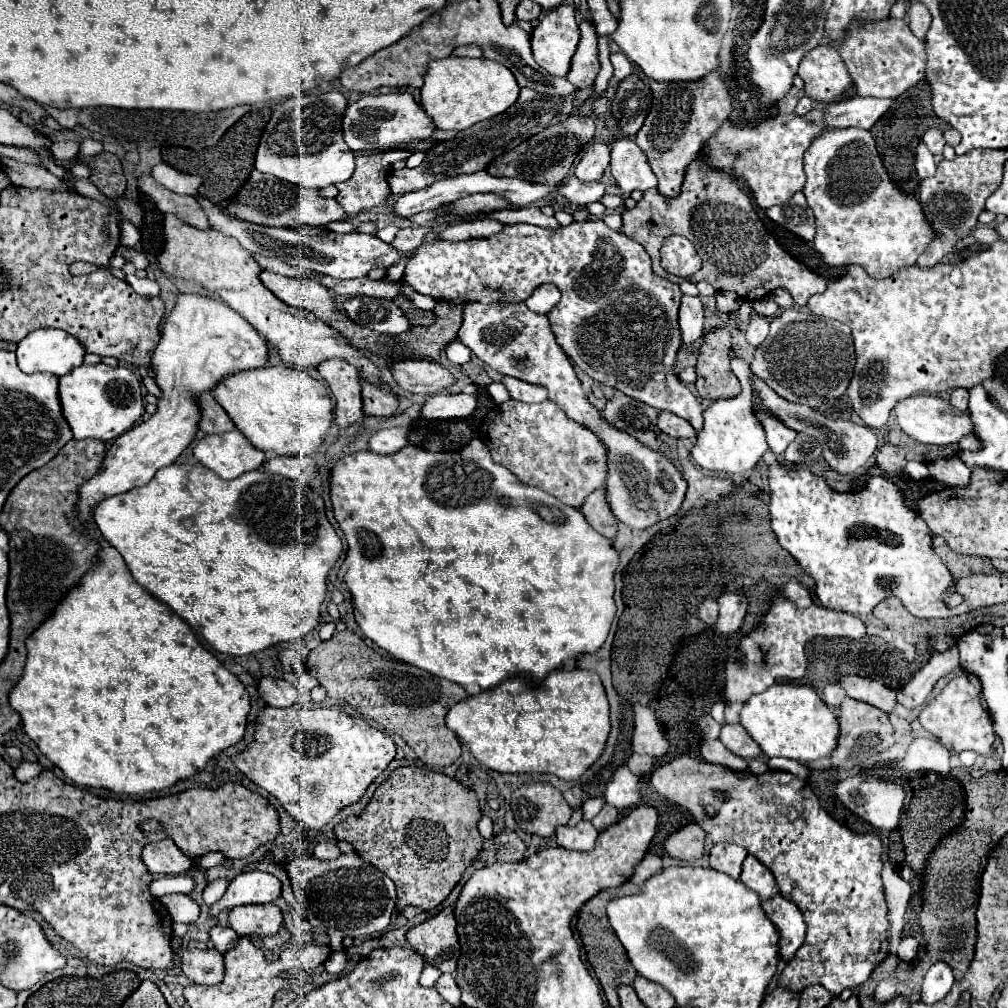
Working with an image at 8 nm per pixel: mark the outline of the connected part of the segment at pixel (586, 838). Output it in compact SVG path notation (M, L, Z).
M581 820L577 826L559 826L555 836L557 844L569 850L591 850L597 840L597 830L589 820Z

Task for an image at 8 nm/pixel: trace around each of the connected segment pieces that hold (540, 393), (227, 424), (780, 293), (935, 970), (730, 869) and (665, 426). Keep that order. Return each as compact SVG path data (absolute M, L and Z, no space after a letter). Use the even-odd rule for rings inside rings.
M503 376L501 382L513 400L519 400L525 404L539 404L547 398L547 390L537 384L527 384L527 382L511 378L511 376Z
M203 392L197 396L199 400L199 430L205 434L223 434L229 430L235 430L235 424L227 416L227 412L213 400L209 392Z
M777 288L775 292L771 292L771 294L769 294L769 298L771 298L771 300L775 300L781 308L789 308L789 306L793 304L791 294L789 294L787 290L783 290L783 288Z
M935 962L925 974L925 982L921 988L921 1002L933 1004L933 1002L943 1000L949 994L953 982L955 978L953 978L951 966L943 962Z
M715 844L709 854L709 866L713 870L729 874L731 878L739 878L741 864L745 858L747 858L745 848L741 848L737 844Z
M669 412L659 414L657 426L659 426L661 432L665 432L665 434L669 434L673 438L695 438L695 434L697 434L695 428L687 420L683 420L683 418L675 416L675 414L669 414Z

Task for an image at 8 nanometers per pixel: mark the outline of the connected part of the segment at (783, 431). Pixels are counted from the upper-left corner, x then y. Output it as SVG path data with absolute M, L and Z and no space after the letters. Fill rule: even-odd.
M753 406L753 414L759 418L759 422L763 424L763 428L765 428L765 434L767 434L767 444L769 444L769 448L773 450L773 454L783 454L785 452L785 448L795 440L795 432L793 430L789 430L787 426L783 426L777 418L771 418L769 414L765 414L763 410L757 410L755 406Z

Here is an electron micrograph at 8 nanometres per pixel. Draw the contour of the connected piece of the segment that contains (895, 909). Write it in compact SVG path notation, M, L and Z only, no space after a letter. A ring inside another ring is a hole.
M891 864L883 866L881 876L883 876L883 886L885 886L887 906L889 906L889 952L895 954L901 940L903 914L911 896L911 886L893 870Z

